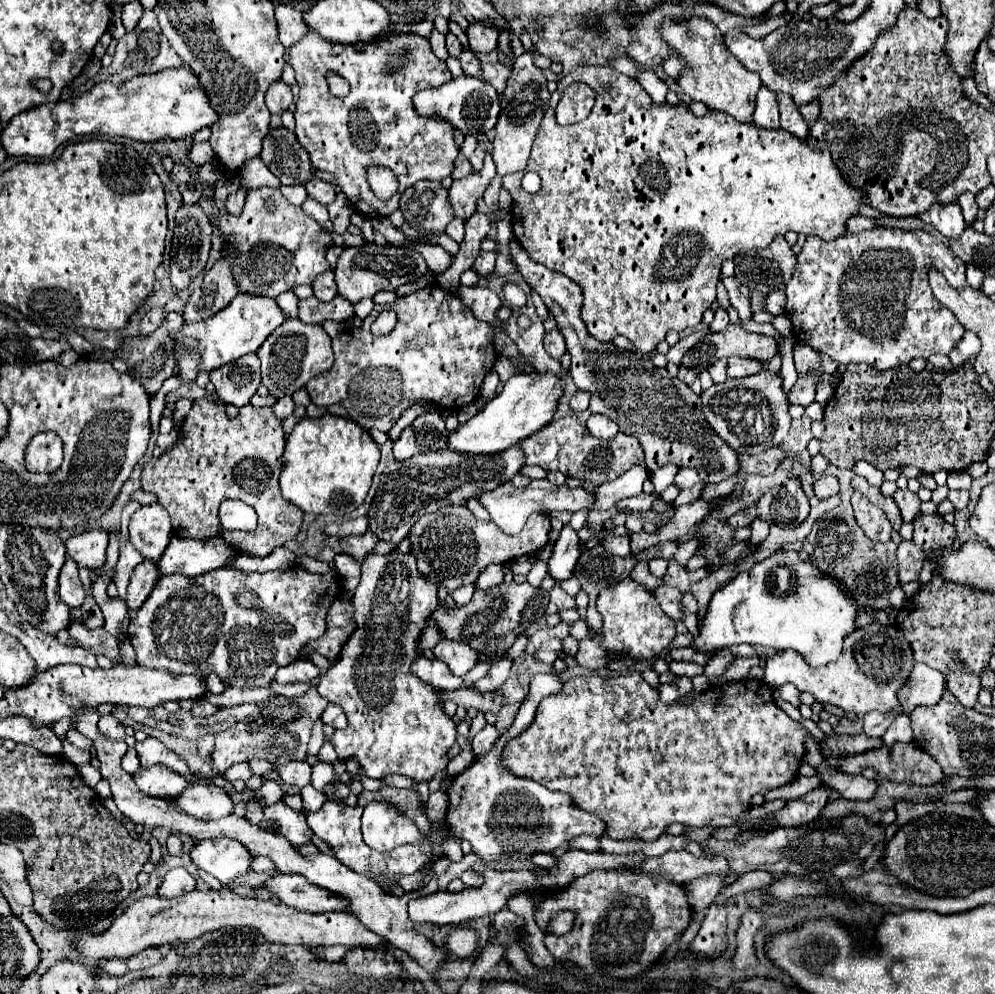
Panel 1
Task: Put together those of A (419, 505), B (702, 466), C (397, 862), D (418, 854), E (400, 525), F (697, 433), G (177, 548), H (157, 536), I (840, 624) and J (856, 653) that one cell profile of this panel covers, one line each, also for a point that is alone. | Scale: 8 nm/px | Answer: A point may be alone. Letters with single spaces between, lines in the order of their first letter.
A E
B F
C D
G
H
I
J

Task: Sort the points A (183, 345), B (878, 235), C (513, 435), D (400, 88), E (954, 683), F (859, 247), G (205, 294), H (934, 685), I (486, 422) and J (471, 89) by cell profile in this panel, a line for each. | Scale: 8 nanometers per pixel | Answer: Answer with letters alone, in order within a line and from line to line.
A
B F
C I
D
E
G
H
J

